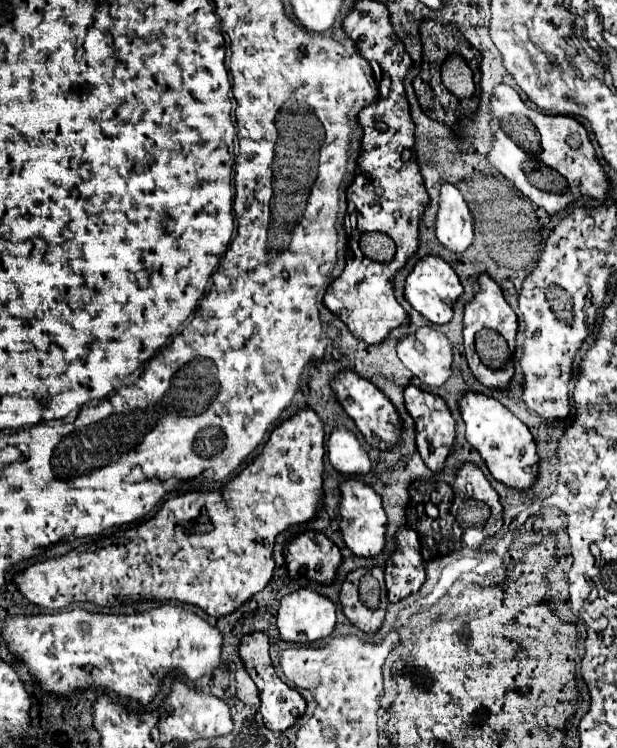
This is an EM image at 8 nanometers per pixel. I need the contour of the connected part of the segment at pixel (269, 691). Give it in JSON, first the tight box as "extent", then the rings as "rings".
{"extent":[240,632,306,732],"rings":[[[254,632],[250,636],[244,636],[242,638],[242,644],[240,644],[240,656],[244,660],[244,666],[250,674],[250,678],[254,680],[254,684],[258,686],[260,690],[260,700],[262,700],[262,706],[260,706],[260,712],[262,712],[262,718],[264,718],[264,726],[268,730],[274,730],[274,732],[284,732],[286,728],[294,726],[296,720],[300,716],[304,716],[304,710],[306,710],[306,700],[296,694],[288,684],[284,684],[278,676],[276,676],[276,670],[272,666],[272,660],[270,660],[270,654],[268,654],[268,636],[264,632]]]}

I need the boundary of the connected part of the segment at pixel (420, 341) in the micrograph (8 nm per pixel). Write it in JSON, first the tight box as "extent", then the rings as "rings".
{"extent":[396,328,454,386],"rings":[[[420,328],[396,346],[402,364],[426,386],[442,386],[452,376],[454,348],[436,328]]]}

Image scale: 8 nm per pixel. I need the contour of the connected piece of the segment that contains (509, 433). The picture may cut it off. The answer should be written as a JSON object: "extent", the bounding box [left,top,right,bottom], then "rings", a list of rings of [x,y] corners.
{"extent":[460,392,540,492],"rings":[[[468,392],[460,400],[460,410],[466,422],[466,438],[474,448],[478,448],[490,474],[506,488],[528,492],[534,486],[540,470],[540,456],[536,452],[536,442],[528,426],[518,420],[508,408],[504,408],[498,400],[476,392]]]}

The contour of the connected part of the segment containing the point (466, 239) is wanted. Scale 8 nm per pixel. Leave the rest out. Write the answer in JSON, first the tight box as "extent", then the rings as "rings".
{"extent":[436,184,474,254],"rings":[[[442,184],[440,188],[436,236],[448,250],[456,254],[466,252],[474,242],[474,214],[462,192],[452,184]]]}

